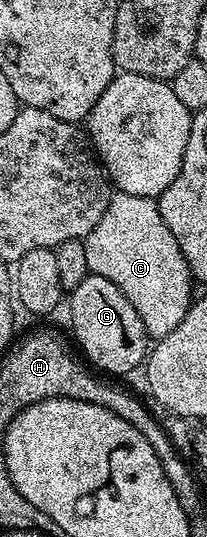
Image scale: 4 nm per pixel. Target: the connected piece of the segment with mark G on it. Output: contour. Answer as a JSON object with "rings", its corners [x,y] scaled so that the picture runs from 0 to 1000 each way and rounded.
{"rings":[[[440,508],[386,531],[362,531],[329,551],[324,572],[329,564],[333,594],[353,600],[348,629],[386,659],[473,693],[531,691],[546,698],[604,698],[662,682],[667,689],[705,674],[710,655],[729,646],[725,628],[671,583],[652,583],[652,568],[633,568],[614,553],[594,553],[575,531],[517,523],[517,516]]]}

